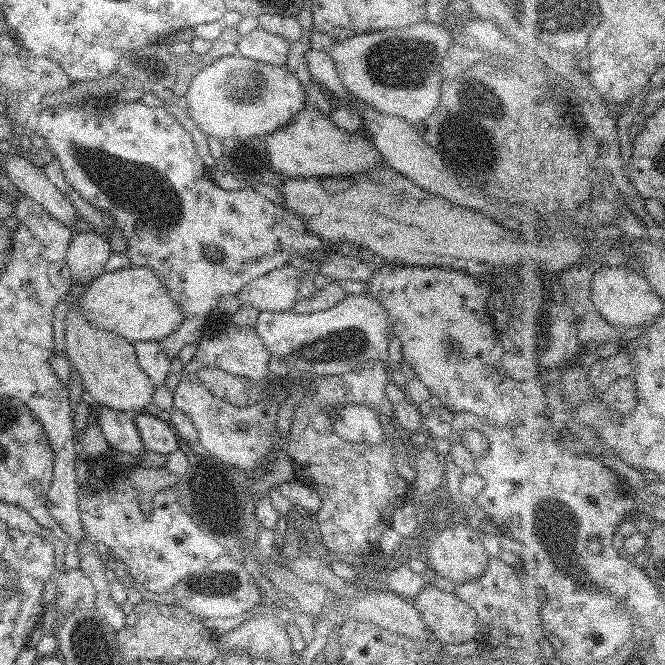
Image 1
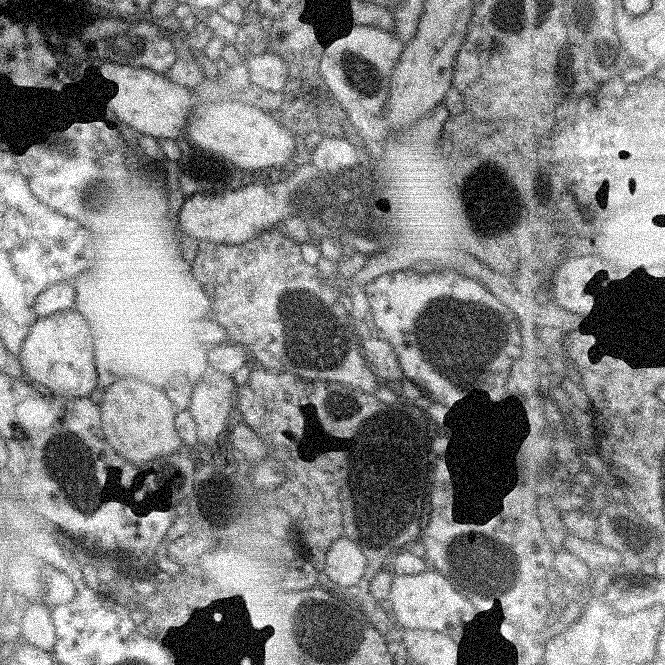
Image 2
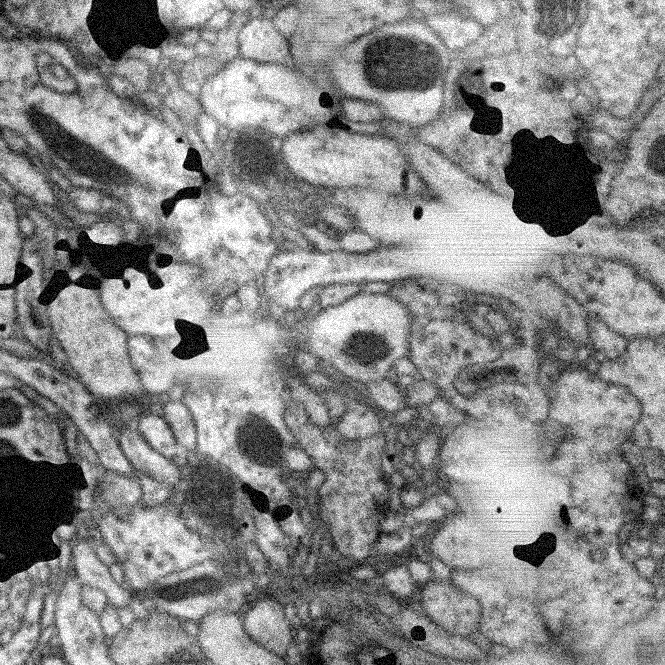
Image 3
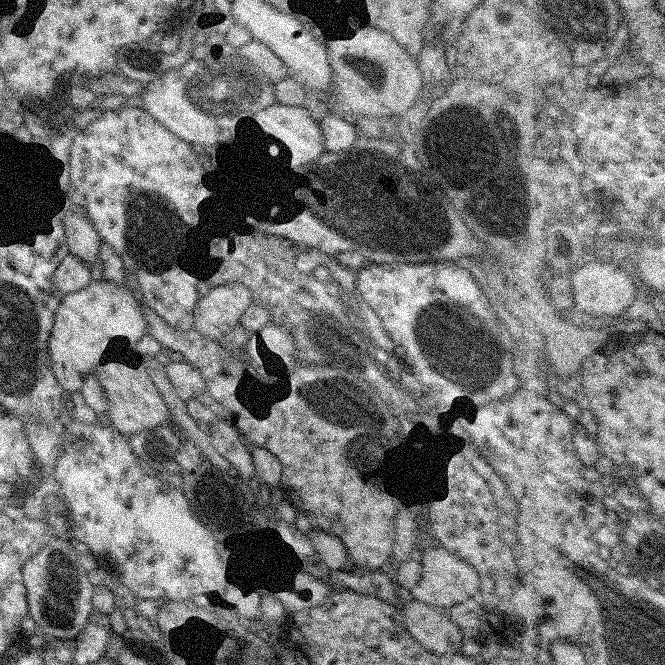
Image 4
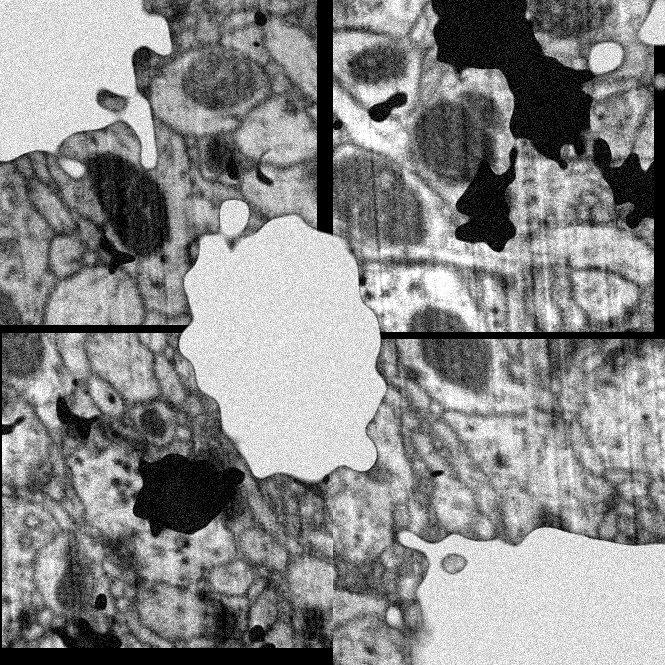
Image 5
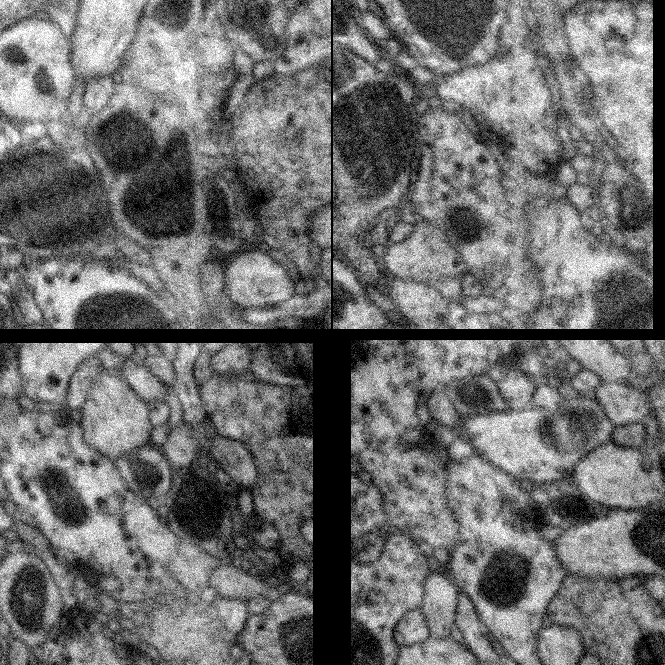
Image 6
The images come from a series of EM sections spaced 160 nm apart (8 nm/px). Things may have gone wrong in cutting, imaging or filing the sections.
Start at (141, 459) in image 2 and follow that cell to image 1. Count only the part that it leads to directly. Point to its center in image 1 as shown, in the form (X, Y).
(107, 366)

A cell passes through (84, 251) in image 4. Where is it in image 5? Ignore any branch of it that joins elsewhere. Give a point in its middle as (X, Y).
(48, 203)

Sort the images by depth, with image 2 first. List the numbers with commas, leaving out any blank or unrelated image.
2, 6, 4, 5, 1, 3

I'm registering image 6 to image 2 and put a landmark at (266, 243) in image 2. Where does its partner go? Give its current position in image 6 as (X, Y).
(616, 583)

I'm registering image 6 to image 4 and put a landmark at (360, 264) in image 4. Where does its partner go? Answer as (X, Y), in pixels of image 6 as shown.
(25, 260)

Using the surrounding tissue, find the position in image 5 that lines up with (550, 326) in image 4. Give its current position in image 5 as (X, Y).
(538, 325)

